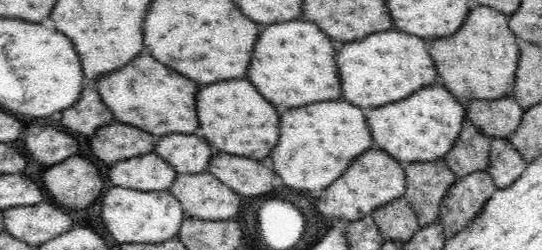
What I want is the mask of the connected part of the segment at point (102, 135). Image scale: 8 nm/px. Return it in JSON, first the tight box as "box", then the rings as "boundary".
{"box":[89,122,159,163],"boundary":[[[112,122],[100,127],[94,135],[89,137],[92,153],[104,163],[116,163],[138,155],[152,153],[159,136],[124,125]]]}

